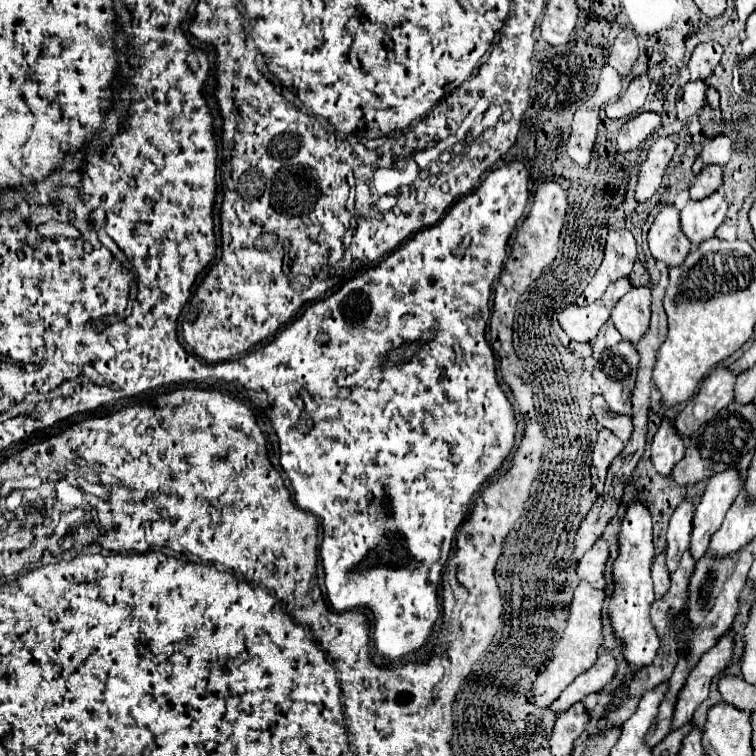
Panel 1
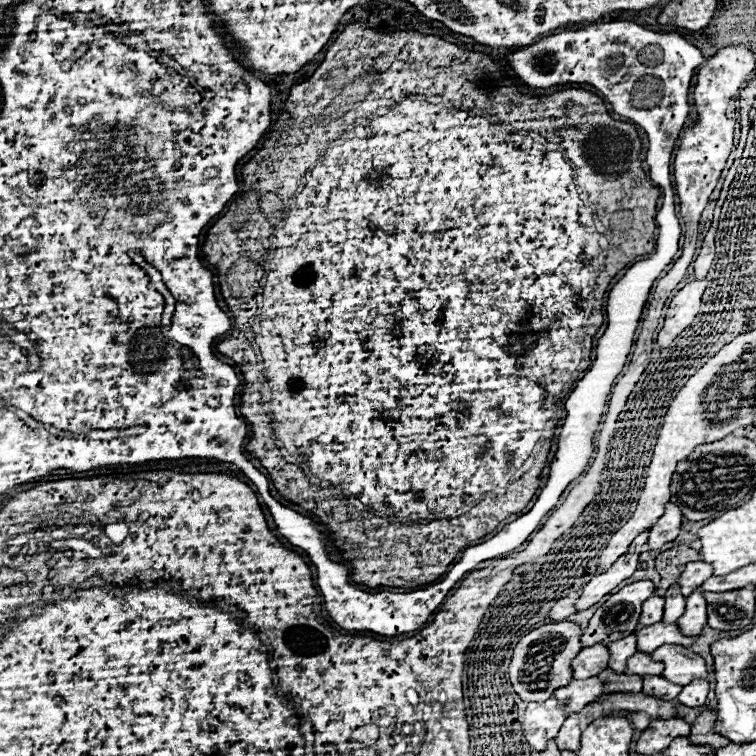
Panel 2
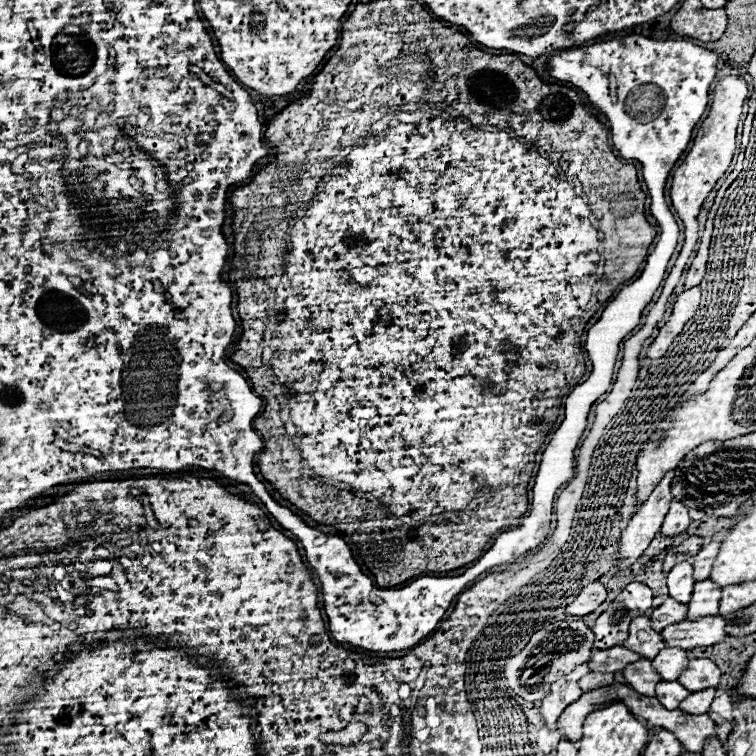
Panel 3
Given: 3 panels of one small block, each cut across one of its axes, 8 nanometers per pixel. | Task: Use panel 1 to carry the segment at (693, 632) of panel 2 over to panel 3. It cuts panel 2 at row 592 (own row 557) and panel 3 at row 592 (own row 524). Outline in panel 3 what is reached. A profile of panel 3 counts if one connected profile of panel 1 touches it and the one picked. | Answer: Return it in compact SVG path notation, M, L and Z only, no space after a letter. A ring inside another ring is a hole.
M710 580L694 584L692 600L688 602L688 620L698 620L702 616L716 616L722 588Z

